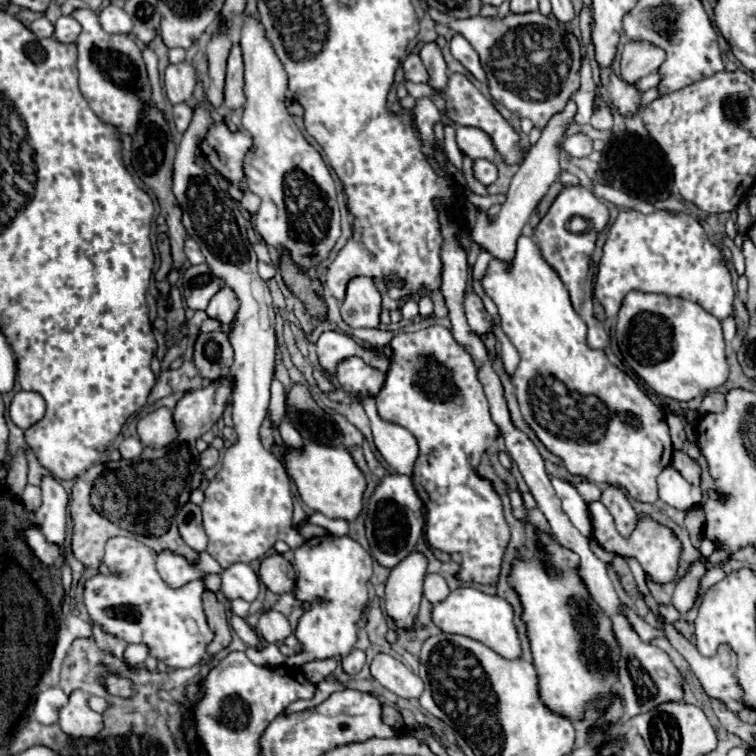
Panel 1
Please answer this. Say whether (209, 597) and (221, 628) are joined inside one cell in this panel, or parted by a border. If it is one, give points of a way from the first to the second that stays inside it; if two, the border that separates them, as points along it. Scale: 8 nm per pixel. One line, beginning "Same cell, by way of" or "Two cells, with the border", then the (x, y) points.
Same cell, by way of (216, 613)

